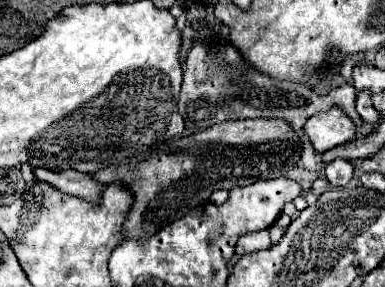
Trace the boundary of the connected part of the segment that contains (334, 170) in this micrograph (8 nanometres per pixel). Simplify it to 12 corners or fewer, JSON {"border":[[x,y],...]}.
{"border":[[342,158],[326,164],[326,178],[334,186],[352,180],[354,166]]}

